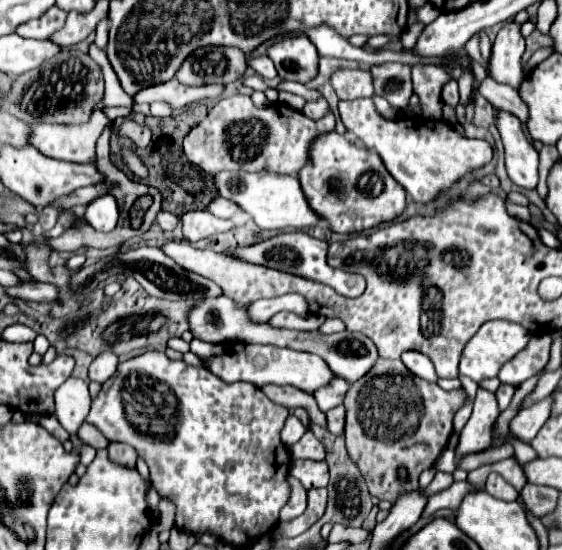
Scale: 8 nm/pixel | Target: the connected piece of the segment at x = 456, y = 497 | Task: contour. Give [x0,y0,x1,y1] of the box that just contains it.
[422,482,474,518]

